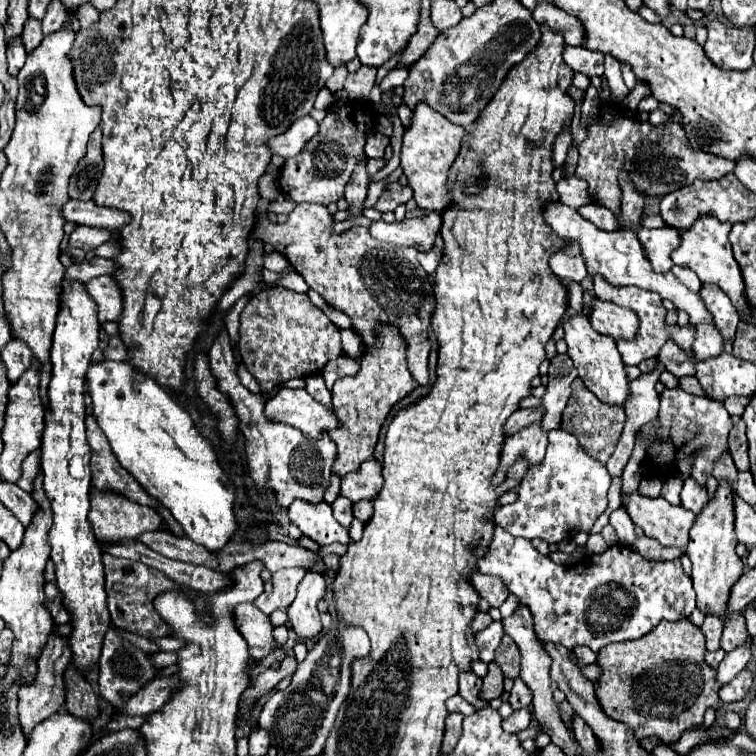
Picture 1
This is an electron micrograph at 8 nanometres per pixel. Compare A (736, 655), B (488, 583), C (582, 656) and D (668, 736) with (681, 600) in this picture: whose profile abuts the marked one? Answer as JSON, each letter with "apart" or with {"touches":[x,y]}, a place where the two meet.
{"A":"apart","B":{"touches":[495,577]},"C":{"touches":[586,646]},"D":{"touches":[644,634]}}

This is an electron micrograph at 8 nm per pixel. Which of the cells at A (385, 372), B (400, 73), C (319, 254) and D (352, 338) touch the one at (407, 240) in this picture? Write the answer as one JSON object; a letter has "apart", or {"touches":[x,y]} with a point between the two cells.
{"A":"apart","B":"apart","C":{"touches":[390,242]},"D":"apart"}

